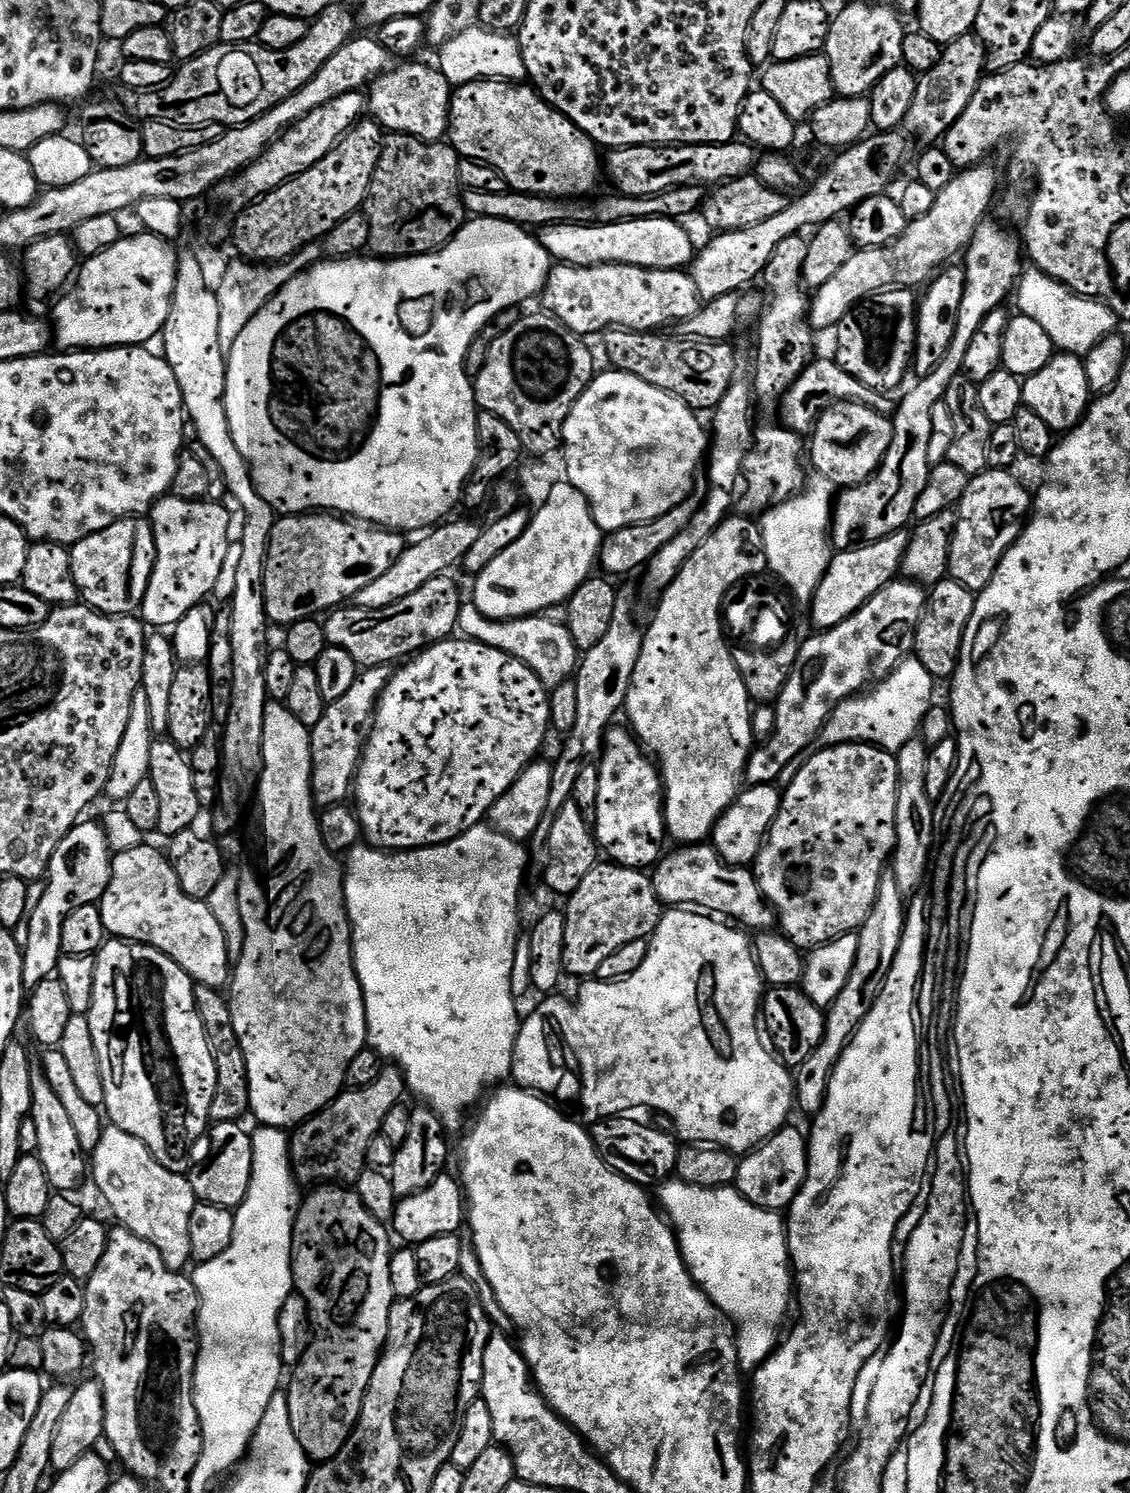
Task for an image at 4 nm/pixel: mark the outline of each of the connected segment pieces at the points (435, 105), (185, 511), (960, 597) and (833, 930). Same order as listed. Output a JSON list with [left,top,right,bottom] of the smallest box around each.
[[367,62,453,142],[142,494,232,630],[914,578,977,681],[754,744,898,948]]

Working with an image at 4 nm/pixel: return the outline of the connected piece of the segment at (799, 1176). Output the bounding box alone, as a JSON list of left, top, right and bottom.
[736,1126,808,1213]

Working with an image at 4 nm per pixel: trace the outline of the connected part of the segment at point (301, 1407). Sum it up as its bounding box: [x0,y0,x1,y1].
[286,1186,394,1462]

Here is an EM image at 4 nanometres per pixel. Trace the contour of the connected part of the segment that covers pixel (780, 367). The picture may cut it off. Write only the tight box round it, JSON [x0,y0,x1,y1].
[754,235,814,401]

